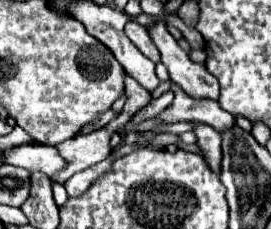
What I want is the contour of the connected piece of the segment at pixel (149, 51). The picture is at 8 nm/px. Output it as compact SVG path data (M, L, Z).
M128 22L128 24L126 24L126 36L140 48L140 52L142 52L146 58L150 58L150 60L154 60L154 62L160 62L160 52L158 52L156 46L152 44L152 40L150 40L150 36L146 34L146 28L144 28L144 26L140 26L140 24L136 24L136 22Z

